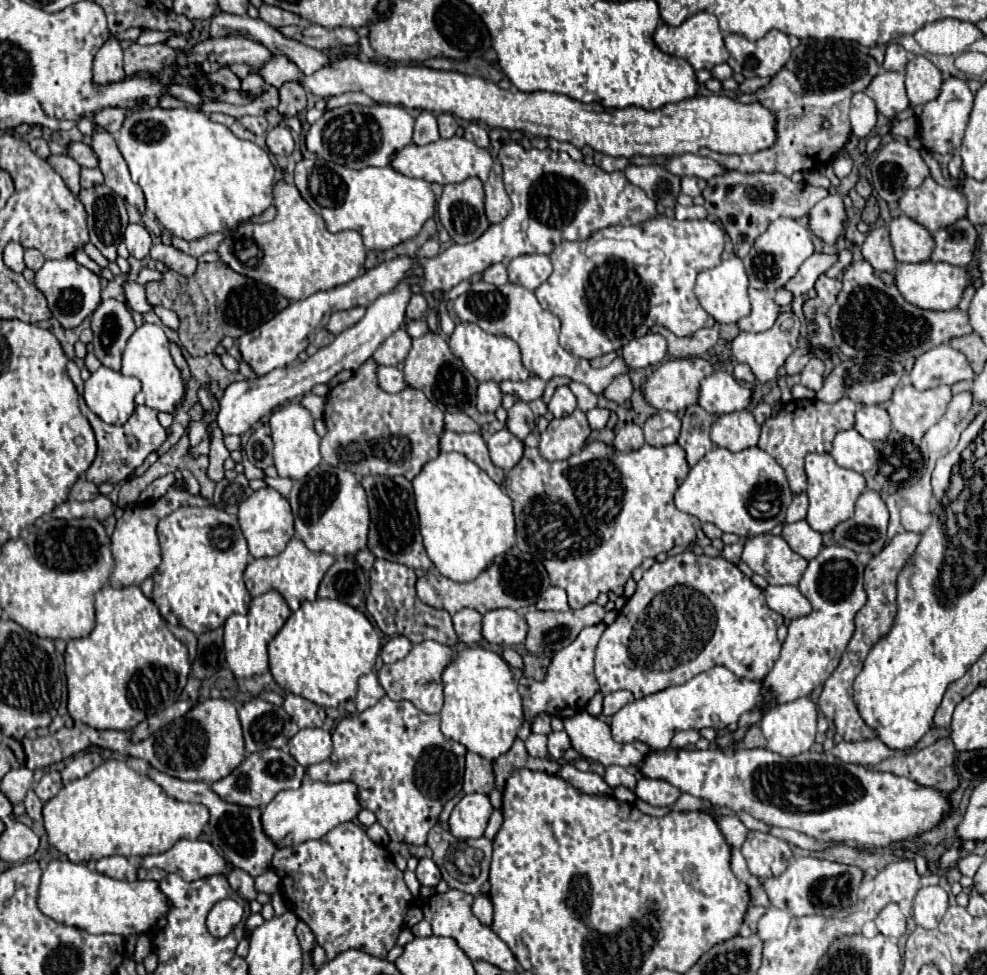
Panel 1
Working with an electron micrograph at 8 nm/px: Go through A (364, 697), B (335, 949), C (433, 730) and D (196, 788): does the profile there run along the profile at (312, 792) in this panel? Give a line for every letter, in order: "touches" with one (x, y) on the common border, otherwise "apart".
A: apart
B: touches (318, 838)
C: touches (338, 782)
D: touches (265, 832)

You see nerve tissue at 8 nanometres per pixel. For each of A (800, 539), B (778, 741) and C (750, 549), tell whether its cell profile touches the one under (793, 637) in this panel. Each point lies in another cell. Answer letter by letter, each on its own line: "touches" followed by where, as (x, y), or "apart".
A: touches (816, 554)
B: touches (792, 700)
C: touches (803, 573)

